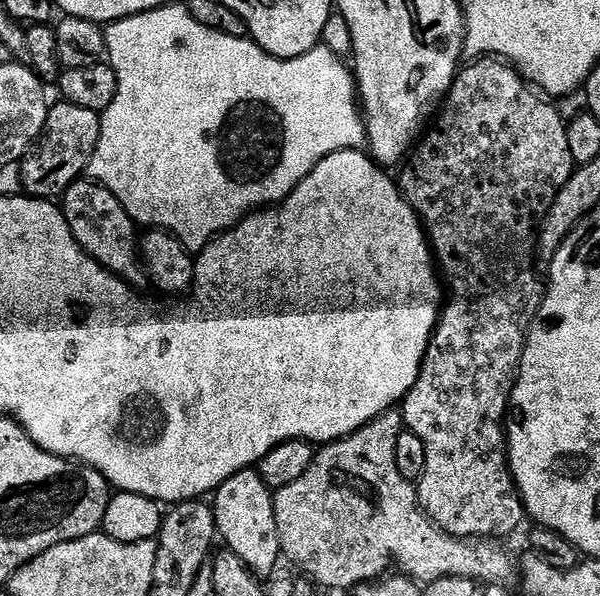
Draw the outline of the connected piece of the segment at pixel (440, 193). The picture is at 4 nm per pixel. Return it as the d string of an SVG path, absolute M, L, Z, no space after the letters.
M479 57L468 63L471 64L468 67L466 64L451 82L451 90L447 92L430 124L431 132L424 139L422 136L418 140L417 146L410 152L402 168L404 171L397 175L400 191L406 197L408 205L419 216L423 230L427 232L427 241L431 245L438 274L449 292L439 312L439 324L435 326L435 334L431 336L427 346L417 381L413 389L409 389L409 393L403 398L401 414L404 428L417 433L417 437L421 437L422 443L425 444L425 473L417 480L419 505L423 508L423 512L442 531L447 531L457 539L474 541L490 537L496 541L503 541L506 540L506 535L513 534L522 525L523 519L525 520L523 498L519 495L515 478L511 476L511 467L507 463L505 420L509 414L511 394L519 376L523 346L527 340L527 328L531 326L533 317L538 316L539 306L542 305L545 294L544 280L539 280L539 275L535 272L539 225L549 213L557 193L561 193L565 181L569 181L569 177L575 172L577 164L573 153L569 153L567 123L561 117L558 106L550 98L540 94L510 63L498 57Z

